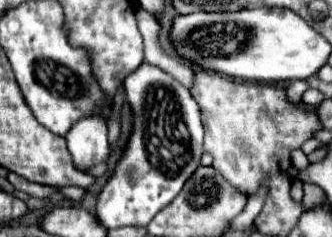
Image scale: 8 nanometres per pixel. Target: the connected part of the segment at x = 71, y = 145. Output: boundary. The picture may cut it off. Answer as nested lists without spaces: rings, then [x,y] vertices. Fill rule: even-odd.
[[[99,115],[77,121],[65,139],[77,171],[87,171],[109,157],[107,123]]]

